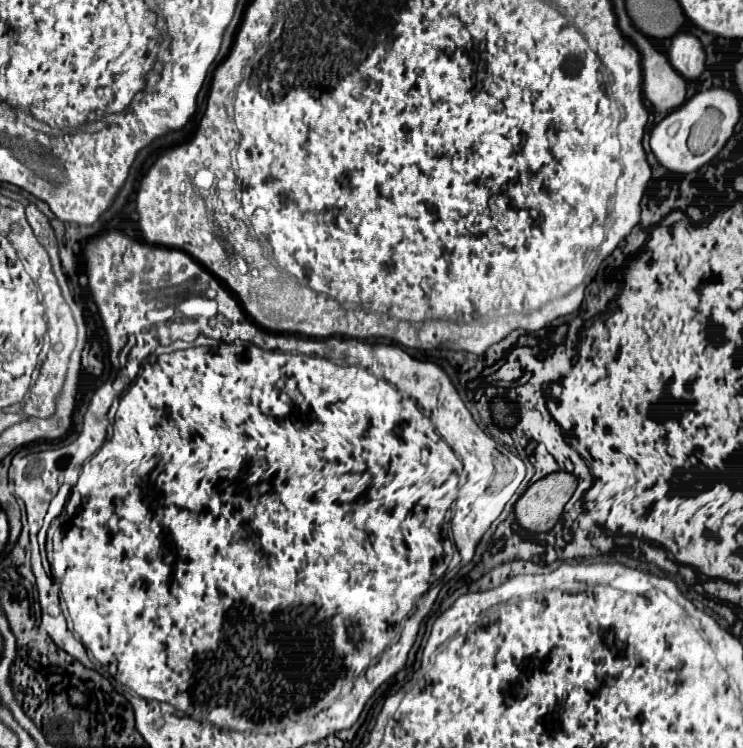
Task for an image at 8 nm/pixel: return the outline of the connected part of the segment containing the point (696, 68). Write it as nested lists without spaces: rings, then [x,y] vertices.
[[[678,32],[672,36],[672,44],[668,50],[670,64],[686,78],[694,80],[706,69],[706,54],[702,43],[696,36]]]

